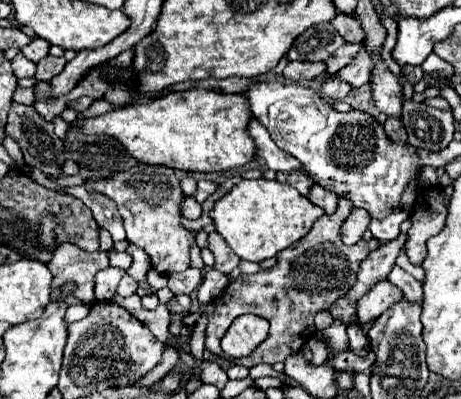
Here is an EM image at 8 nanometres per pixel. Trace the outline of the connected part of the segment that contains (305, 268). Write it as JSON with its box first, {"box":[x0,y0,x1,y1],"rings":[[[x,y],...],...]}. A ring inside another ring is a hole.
{"box":[205,198,379,368],"rings":[[[339,198],[337,212],[331,216],[321,216],[305,238],[281,250],[279,262],[271,270],[259,270],[257,274],[241,274],[233,284],[227,286],[227,290],[219,298],[211,300],[207,308],[209,324],[205,346],[217,356],[229,360],[231,364],[243,364],[247,368],[253,368],[257,364],[273,366],[275,362],[283,362],[289,354],[299,352],[315,336],[315,314],[319,310],[327,310],[333,302],[337,302],[337,298],[351,290],[353,282],[357,280],[357,270],[363,258],[369,256],[369,250],[377,250],[379,246],[379,240],[361,240],[353,246],[341,242],[339,230],[351,210],[353,202],[349,202],[349,198]],[[241,314],[255,314],[267,318],[271,324],[269,338],[261,346],[257,346],[257,350],[249,358],[229,358],[221,350],[221,338],[225,336],[231,322]]]}

